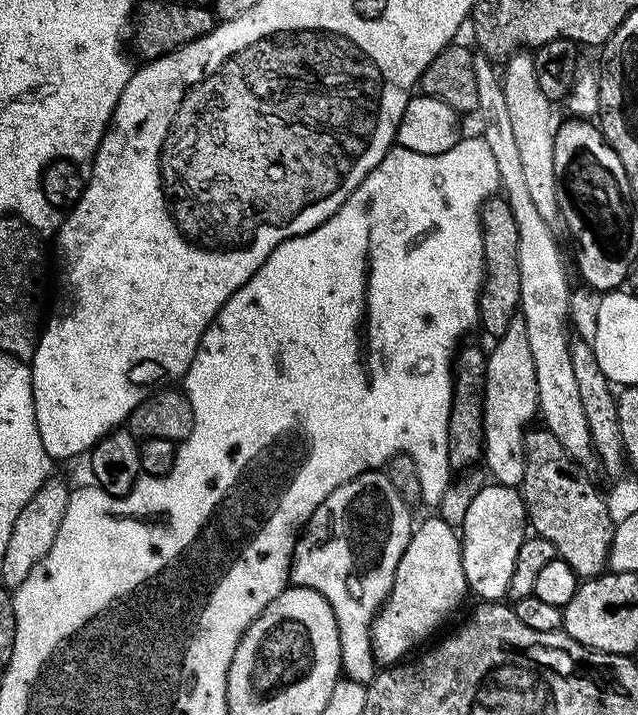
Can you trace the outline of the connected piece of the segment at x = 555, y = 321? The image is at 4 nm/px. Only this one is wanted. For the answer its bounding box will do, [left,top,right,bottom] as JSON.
[473,54,594,466]

